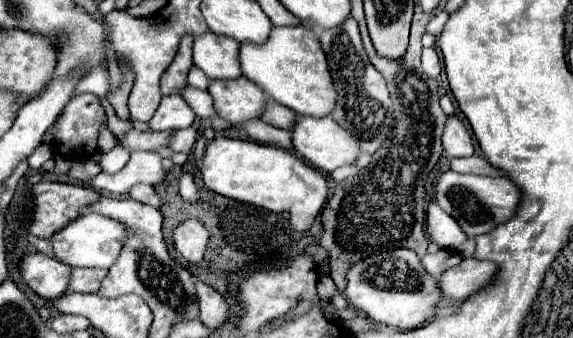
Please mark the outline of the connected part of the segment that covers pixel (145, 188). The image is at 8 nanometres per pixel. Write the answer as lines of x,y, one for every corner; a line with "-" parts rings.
135,185
129,191
129,197
133,197
135,201
153,205
153,207
159,207
161,205
161,201
159,201
159,197
157,197
157,193
155,193
155,189
151,185

